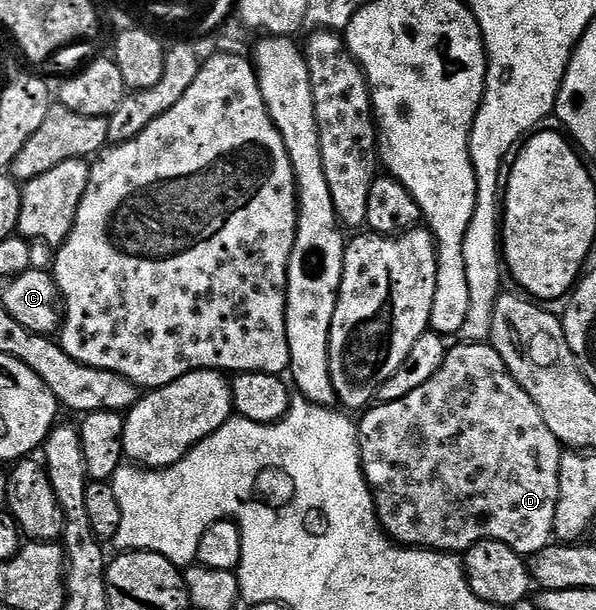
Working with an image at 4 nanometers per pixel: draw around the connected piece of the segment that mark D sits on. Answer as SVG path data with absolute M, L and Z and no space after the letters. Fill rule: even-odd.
M457 342L445 353L445 361L435 373L435 378L423 382L419 390L411 390L407 398L399 398L399 402L387 402L370 407L365 416L357 424L357 445L361 451L361 469L369 489L373 495L373 509L381 523L381 528L394 544L429 548L433 552L464 554L480 540L501 540L511 550L523 557L534 556L543 550L554 539L555 502L559 498L559 466L563 455L563 446L551 434L547 422L543 422L543 414L539 414L539 406L531 402L531 394L515 382L515 378L507 370L503 358L494 350L492 343L471 344Z

